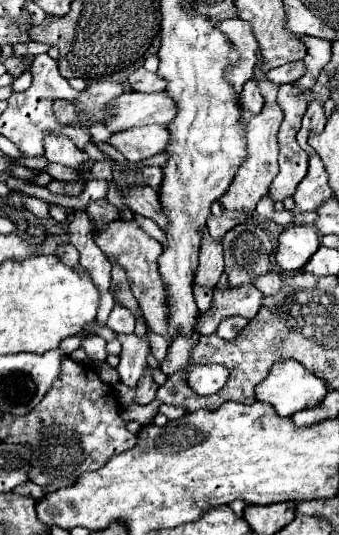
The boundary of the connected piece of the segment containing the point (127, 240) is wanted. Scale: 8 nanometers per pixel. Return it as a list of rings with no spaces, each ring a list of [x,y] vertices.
[[[112,221],[110,225],[106,225],[106,229],[102,229],[102,233],[94,235],[96,245],[104,251],[104,255],[108,259],[114,259],[120,267],[124,267],[128,281],[130,281],[130,289],[146,317],[148,327],[158,333],[168,337],[168,305],[166,305],[166,291],[158,273],[158,257],[162,251],[162,245],[150,237],[148,233],[144,233],[136,221]]]

